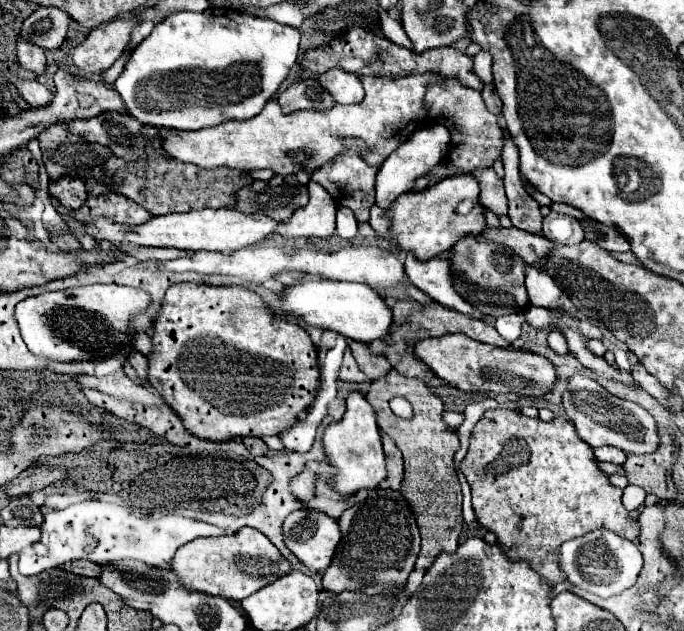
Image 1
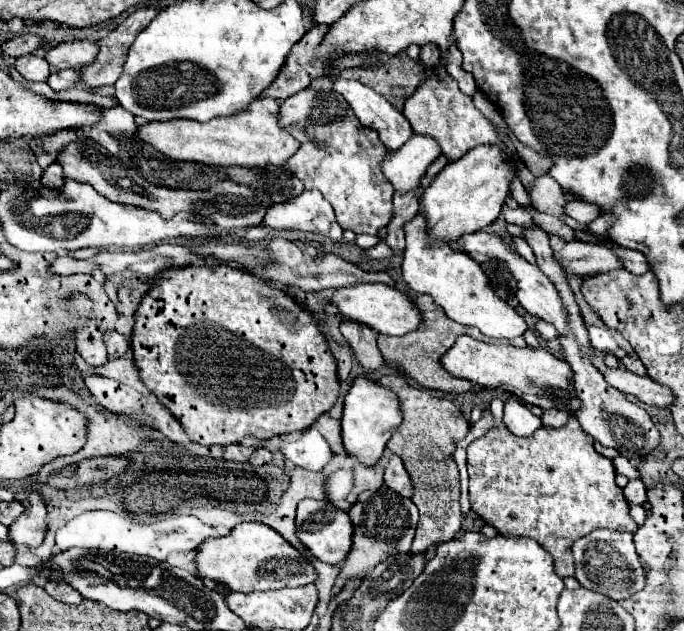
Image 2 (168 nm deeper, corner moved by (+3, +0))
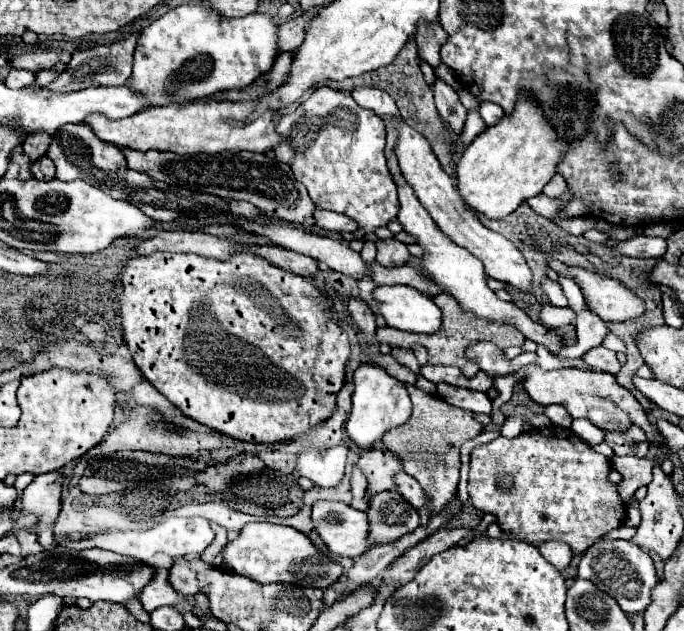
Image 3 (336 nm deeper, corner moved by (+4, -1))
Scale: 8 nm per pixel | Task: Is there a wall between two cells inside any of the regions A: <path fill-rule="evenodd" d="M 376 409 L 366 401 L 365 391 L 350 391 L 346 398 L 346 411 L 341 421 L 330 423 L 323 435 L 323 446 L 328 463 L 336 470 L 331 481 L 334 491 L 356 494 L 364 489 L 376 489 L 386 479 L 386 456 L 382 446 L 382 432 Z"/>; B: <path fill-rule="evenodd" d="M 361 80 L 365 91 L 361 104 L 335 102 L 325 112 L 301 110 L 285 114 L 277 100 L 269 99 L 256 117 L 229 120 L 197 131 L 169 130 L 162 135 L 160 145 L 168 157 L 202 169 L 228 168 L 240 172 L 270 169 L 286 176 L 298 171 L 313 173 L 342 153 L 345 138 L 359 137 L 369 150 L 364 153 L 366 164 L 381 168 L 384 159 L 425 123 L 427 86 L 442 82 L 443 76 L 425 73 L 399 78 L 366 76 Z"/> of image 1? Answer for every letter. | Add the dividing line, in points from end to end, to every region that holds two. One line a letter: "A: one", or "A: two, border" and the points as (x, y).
A: one
B: one

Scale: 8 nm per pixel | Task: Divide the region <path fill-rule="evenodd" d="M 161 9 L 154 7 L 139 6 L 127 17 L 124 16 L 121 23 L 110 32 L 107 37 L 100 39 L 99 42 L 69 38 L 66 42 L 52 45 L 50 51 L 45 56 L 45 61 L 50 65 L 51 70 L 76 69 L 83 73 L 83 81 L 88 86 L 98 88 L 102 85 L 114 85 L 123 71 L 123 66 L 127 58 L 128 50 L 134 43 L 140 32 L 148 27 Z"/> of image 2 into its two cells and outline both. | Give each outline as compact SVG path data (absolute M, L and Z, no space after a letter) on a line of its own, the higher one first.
M139 6L133 13L124 16L114 31L99 40L99 56L92 66L79 70L83 73L83 81L95 88L114 85L122 74L130 46L160 12L161 9Z
M69 38L66 42L52 45L45 56L45 61L51 70L88 68L99 56L100 44L96 41L87 41Z

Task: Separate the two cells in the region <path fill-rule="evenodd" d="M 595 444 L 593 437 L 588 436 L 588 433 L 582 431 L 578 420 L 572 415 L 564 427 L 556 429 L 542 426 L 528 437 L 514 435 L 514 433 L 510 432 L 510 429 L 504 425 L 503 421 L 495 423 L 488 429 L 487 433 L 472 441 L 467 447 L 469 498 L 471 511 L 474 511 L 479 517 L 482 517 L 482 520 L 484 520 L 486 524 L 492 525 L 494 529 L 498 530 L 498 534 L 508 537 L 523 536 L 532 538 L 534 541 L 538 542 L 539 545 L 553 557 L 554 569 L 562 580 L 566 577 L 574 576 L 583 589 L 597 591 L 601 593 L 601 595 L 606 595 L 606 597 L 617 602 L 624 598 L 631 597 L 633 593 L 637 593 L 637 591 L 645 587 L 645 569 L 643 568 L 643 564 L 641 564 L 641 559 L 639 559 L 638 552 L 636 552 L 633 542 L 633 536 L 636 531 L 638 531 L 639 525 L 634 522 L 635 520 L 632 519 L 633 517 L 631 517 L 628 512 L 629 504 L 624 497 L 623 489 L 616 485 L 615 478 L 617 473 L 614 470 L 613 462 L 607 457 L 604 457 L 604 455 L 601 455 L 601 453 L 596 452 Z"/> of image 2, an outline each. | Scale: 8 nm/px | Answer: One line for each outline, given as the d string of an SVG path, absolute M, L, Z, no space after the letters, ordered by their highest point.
M571 415L568 423L559 429L542 426L528 437L510 432L504 422L493 424L487 433L468 445L467 472L471 511L482 517L486 524L505 536L523 536L538 542L554 560L556 574L562 578L575 575L571 553L572 544L580 537L599 528L612 529L635 535L639 525L628 512L623 489L615 482L617 473L613 462L596 452L593 437L582 431L578 420Z
M606 528L594 529L589 535L574 541L571 553L575 564L573 576L583 589L597 591L617 602L645 587L645 569L630 533Z

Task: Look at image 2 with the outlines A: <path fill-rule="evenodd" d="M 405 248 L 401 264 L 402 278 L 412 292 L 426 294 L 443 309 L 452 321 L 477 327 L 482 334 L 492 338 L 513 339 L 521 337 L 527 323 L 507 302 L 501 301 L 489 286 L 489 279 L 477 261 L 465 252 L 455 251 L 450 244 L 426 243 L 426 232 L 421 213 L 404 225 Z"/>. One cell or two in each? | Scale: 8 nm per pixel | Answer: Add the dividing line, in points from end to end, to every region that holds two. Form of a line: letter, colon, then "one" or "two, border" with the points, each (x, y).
A: one

